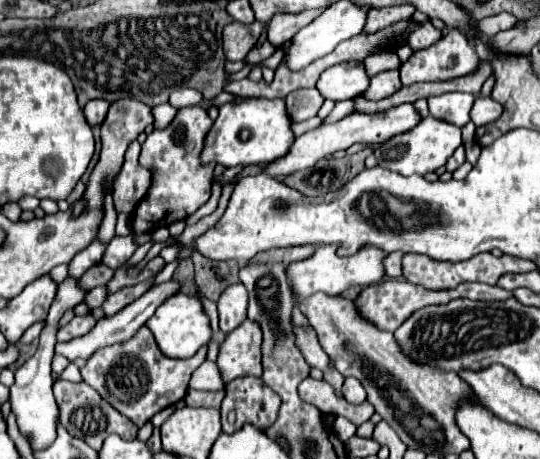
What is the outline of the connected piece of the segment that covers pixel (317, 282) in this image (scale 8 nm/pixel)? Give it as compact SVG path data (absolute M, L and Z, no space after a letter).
M332 244L332 246L318 246L318 250L306 260L290 262L288 268L286 268L286 276L288 276L290 290L292 290L292 302L294 302L294 308L292 308L293 323L297 326L309 325L308 320L298 308L300 306L298 302L302 298L308 298L316 292L326 292L328 296L338 296L344 290L348 290L350 286L356 286L356 284L358 286L370 286L374 282L380 282L384 278L384 268L382 268L382 258L384 256L386 254L378 248L362 248L362 252L340 258L340 256L336 256L334 244Z

